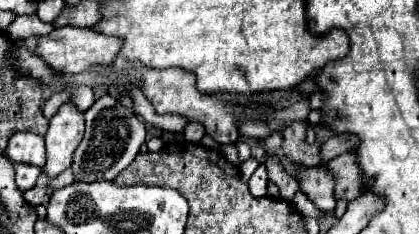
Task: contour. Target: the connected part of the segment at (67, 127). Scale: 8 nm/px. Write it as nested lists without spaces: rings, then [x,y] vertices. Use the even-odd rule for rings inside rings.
[[[65,103],[49,121],[45,135],[47,145],[47,163],[43,173],[47,177],[57,177],[73,163],[73,153],[79,147],[85,133],[85,121],[81,111]]]

